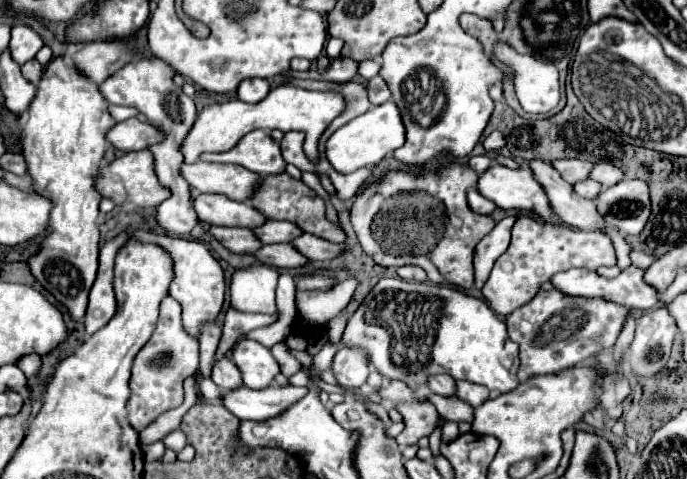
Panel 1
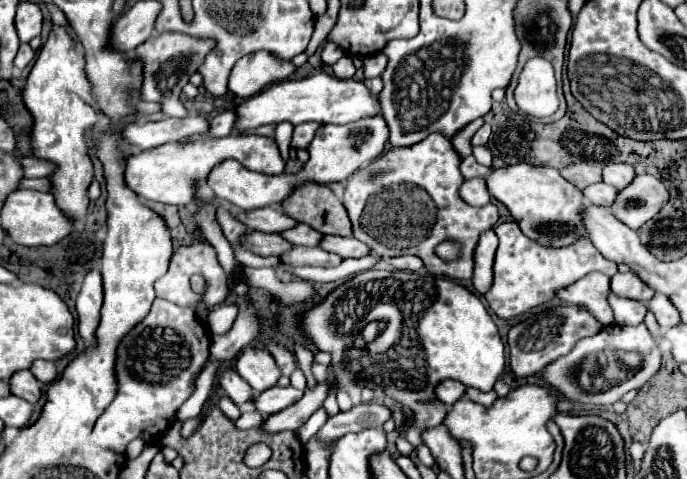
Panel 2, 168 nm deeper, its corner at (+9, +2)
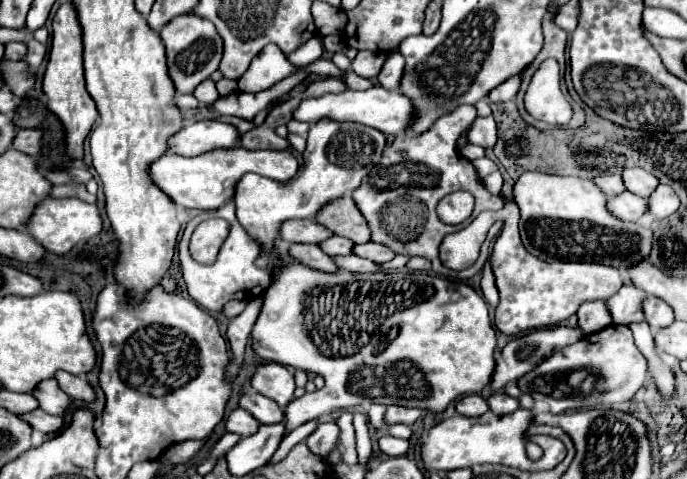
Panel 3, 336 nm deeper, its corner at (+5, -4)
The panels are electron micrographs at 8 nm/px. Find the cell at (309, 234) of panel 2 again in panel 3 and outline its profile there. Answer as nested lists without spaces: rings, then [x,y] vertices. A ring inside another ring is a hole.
[[[333,237],[333,239],[327,239],[325,243],[321,243],[319,247],[329,253],[329,255],[351,255],[353,253],[353,241],[351,239],[345,239],[345,237]]]

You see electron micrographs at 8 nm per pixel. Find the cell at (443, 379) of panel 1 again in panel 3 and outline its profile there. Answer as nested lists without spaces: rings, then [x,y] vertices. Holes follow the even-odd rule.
[[[467,395],[467,397],[463,397],[455,407],[457,407],[457,413],[467,415],[467,417],[483,415],[483,413],[489,411],[487,399],[483,399],[481,395]]]

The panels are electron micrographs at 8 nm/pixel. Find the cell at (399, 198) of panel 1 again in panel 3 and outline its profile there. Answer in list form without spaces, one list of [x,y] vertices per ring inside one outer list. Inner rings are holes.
[[[461,105],[461,107],[453,109],[451,113],[441,115],[421,135],[413,135],[413,137],[397,135],[393,139],[393,143],[385,147],[381,161],[377,163],[377,167],[373,167],[373,171],[369,171],[369,175],[365,177],[365,183],[353,193],[353,199],[359,207],[359,211],[365,215],[371,231],[373,231],[375,243],[385,243],[395,253],[427,257],[433,263],[433,271],[437,275],[453,277],[453,279],[461,279],[461,281],[471,279],[475,273],[481,271],[483,263],[489,257],[491,241],[499,235],[499,231],[503,227],[503,221],[497,221],[491,227],[491,231],[483,243],[479,259],[469,269],[451,271],[451,269],[443,267],[443,263],[439,259],[439,245],[447,233],[463,229],[465,223],[461,223],[461,225],[441,223],[435,213],[435,205],[439,203],[439,199],[443,199],[445,195],[459,191],[459,189],[469,191],[475,197],[475,205],[477,205],[471,217],[477,217],[477,213],[485,211],[485,209],[497,211],[503,207],[503,199],[499,195],[491,195],[485,189],[475,167],[471,165],[469,159],[465,159],[459,153],[459,147],[457,147],[459,137],[473,123],[475,115],[477,115],[477,111],[473,105]]]

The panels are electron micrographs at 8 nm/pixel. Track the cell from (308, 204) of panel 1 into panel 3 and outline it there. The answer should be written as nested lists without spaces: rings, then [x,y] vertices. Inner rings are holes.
[[[351,197],[335,199],[329,203],[329,207],[323,207],[321,215],[317,215],[317,221],[329,227],[335,235],[353,239],[353,243],[371,241],[371,229]]]

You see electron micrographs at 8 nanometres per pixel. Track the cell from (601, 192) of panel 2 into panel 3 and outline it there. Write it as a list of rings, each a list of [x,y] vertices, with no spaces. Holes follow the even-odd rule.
[[[629,191],[609,199],[609,211],[613,211],[613,215],[625,221],[639,221],[647,213],[647,209],[649,209],[649,201]]]

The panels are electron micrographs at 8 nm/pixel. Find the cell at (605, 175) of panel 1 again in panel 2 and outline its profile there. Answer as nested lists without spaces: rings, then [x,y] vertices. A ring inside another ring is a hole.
[[[611,163],[603,167],[603,183],[609,183],[617,189],[623,189],[625,185],[629,185],[629,181],[633,181],[635,171],[633,165],[625,165],[625,163]]]

